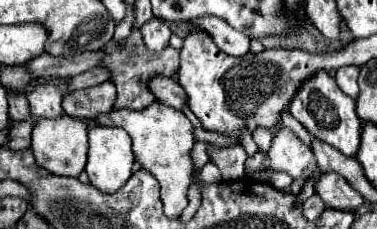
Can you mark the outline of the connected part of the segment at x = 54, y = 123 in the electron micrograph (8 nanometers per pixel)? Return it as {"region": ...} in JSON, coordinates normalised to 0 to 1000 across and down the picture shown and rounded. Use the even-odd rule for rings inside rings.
{"region":[[[156,507],[156,515],[103,515],[88,550],[88,620],[82,655],[93,699],[125,751],[146,769],[188,769],[204,777],[225,742],[231,707],[231,541],[194,507]]]}

